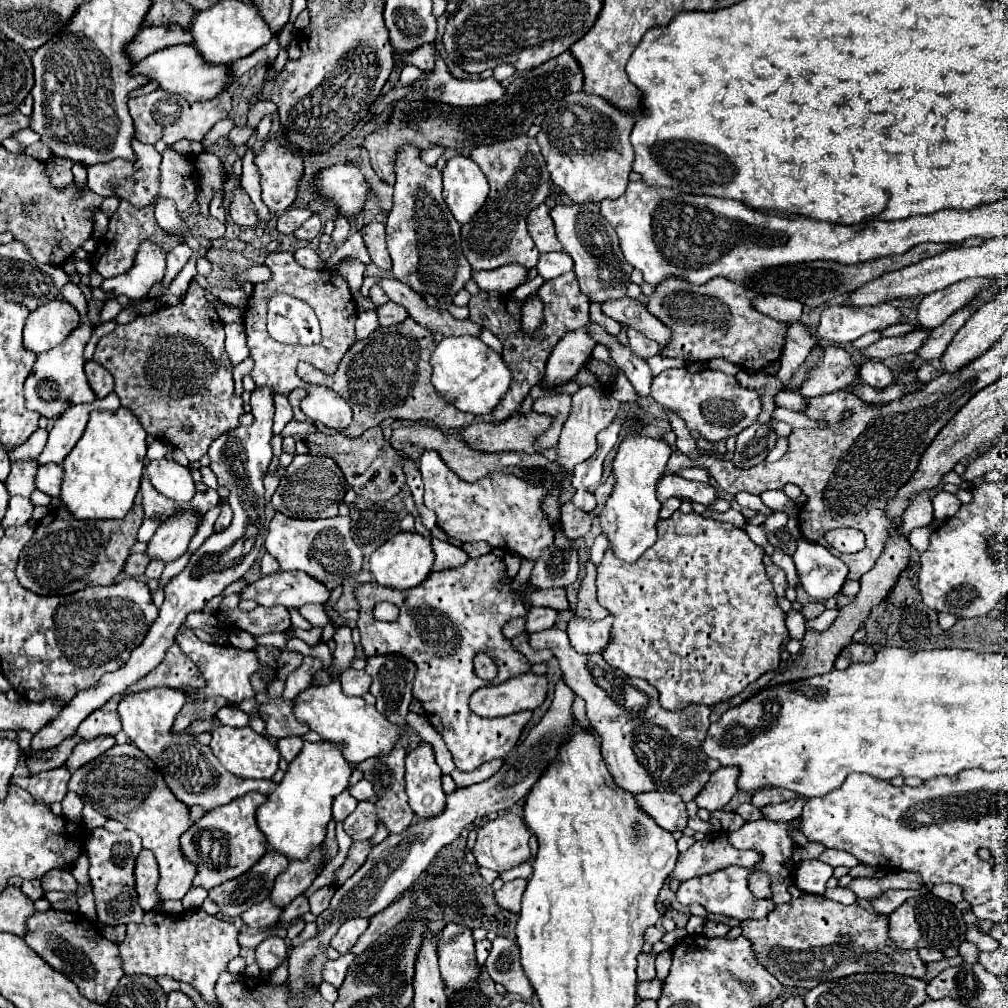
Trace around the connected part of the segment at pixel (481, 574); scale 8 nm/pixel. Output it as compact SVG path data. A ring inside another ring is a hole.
M486 554L486 556L480 556L480 558L470 558L464 566L458 566L458 568L432 572L432 576L428 576L426 582L422 582L416 588L404 590L404 592L384 588L376 582L368 582L368 584L362 584L362 586L356 588L356 596L358 596L358 602L360 602L358 626L360 626L360 638L362 638L362 648L364 648L366 656L398 652L418 666L418 674L416 674L416 680L414 680L414 698L422 702L422 706L428 714L428 720L442 734L448 750L454 756L456 768L460 768L464 772L470 772L484 762L490 762L490 760L496 760L496 758L506 758L506 754L516 746L524 726L532 718L532 712L518 712L518 714L504 716L504 718L480 718L474 712L470 712L470 708L468 708L470 696L478 688L488 686L488 684L506 682L506 680L520 676L520 674L530 670L530 662L526 660L526 656L516 652L510 646L510 640L506 640L502 636L502 626L510 618L526 616L526 606L510 592L510 586L504 586L500 590L494 586L502 576L504 576L504 562L498 560L494 554ZM382 600L392 602L400 608L400 616L398 616L396 622L378 622L372 616L372 608ZM476 652L486 652L492 658L496 658L498 676L492 682L486 682L486 680L480 680L478 676L474 676L472 658L474 658Z

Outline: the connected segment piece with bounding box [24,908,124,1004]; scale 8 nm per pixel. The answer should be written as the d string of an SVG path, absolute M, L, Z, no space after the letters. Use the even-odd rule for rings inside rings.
M52 908L48 912L36 911L26 921L26 925L27 933L24 939L44 962L48 962L58 972L64 972L64 976L68 976L80 988L80 994L88 1000L98 1004L108 1002L112 990L124 976L118 944L106 940L98 932L96 924L72 912L60 912Z

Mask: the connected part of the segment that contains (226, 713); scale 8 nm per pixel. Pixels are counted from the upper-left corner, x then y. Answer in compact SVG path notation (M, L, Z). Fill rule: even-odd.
M238 706L220 708L216 712L216 718L220 720L220 724L226 724L226 726L250 726L250 716L242 712Z

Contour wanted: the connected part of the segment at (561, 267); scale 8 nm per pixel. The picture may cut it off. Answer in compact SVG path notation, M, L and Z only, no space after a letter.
M546 252L546 254L540 256L540 260L536 264L536 270L544 280L560 276L564 272L570 272L572 270L570 254L568 252Z

